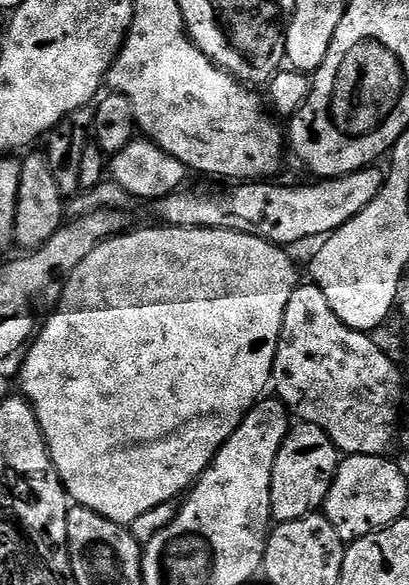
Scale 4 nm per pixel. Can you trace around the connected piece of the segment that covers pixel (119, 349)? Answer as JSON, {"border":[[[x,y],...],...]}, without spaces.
{"border":[[[156,226],[145,227],[142,231],[129,229],[111,239],[102,239],[98,247],[79,261],[74,271],[68,272],[57,312],[42,327],[40,324],[21,363],[20,394],[33,407],[65,492],[76,506],[91,509],[107,517],[107,521],[122,525],[131,524],[135,517],[147,513],[147,509],[174,502],[177,494],[180,496],[188,492],[213,462],[217,450],[228,441],[231,433],[235,433],[245,414],[266,394],[273,377],[283,313],[287,309],[287,301],[291,301],[291,293],[299,286],[298,280],[293,279],[293,259],[286,248],[227,229]]]}

